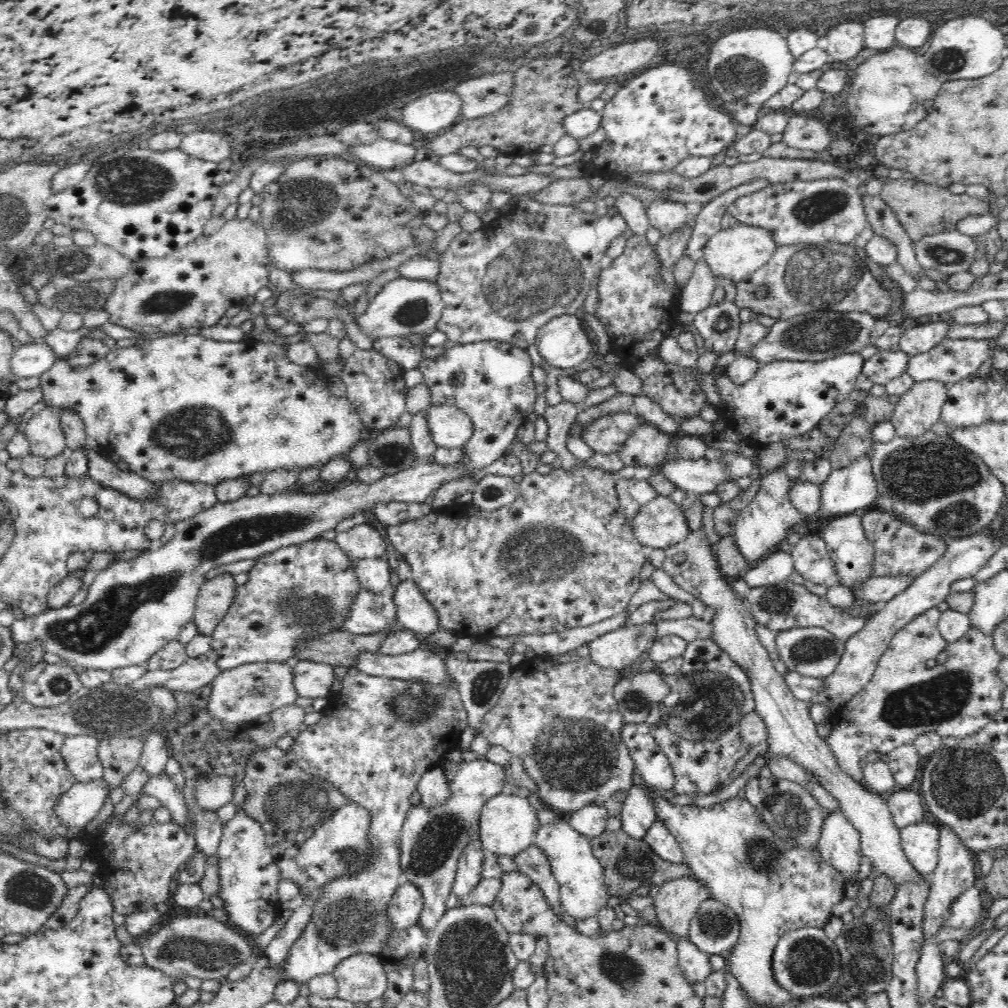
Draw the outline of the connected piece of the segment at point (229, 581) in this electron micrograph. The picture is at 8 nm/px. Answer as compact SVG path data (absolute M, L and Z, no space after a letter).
M228 572L207 580L201 586L193 618L198 632L211 636L230 608L238 587L234 575Z

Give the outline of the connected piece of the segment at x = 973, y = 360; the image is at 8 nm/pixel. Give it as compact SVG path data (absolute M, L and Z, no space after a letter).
M944 339L938 343L932 350L917 355L910 355L908 359L908 376L915 382L924 382L926 380L938 380L947 386L956 384L977 374L984 362L987 362L992 356L992 344L986 339Z

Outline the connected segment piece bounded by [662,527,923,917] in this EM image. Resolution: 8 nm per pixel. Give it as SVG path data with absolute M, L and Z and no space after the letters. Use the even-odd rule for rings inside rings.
M700 527L696 532L689 531L689 535L678 544L665 549L666 558L663 562L663 570L672 577L674 584L678 584L684 592L692 594L703 602L707 608L713 608L714 614L711 620L713 641L734 661L734 664L742 667L751 682L751 691L755 698L755 711L764 720L767 727L768 750L765 754L758 756L744 772L729 786L724 787L717 793L706 796L697 796L693 799L696 807L710 807L714 804L734 799L739 790L743 789L752 779L760 777L759 773L768 760L786 756L792 758L798 765L802 766L814 779L829 793L838 803L844 816L852 823L852 826L860 833L861 852L863 856L872 861L871 873L865 881L861 882L861 890L855 899L843 898L832 907L831 913L840 917L842 914L850 914L851 909L864 903L871 893L873 880L878 875L886 875L900 886L908 881L921 881L919 872L910 865L900 843L900 828L893 821L889 806L886 804L885 796L880 796L872 791L867 792L861 783L843 772L826 740L818 736L816 724L810 715L812 702L798 700L788 688L784 677L774 667L768 651L760 643L756 633L755 618L748 610L749 602L736 591L730 581L718 571L716 563L716 546L708 543L704 529ZM713 548L713 549L712 549Z

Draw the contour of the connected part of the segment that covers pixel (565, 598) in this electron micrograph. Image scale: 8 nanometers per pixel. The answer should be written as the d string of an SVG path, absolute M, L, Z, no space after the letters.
M578 465L567 471L564 467L554 470L535 470L533 473L523 475L518 483L520 492L514 502L493 510L483 512L470 503L454 503L444 508L433 510L424 518L402 522L402 524L387 526L386 536L390 544L400 552L401 557L409 564L412 579L424 598L430 601L430 605L438 613L438 630L449 630L456 636L466 634L474 639L488 637L509 637L512 634L548 634L549 632L562 632L577 626L592 626L597 622L616 616L627 610L630 598L640 588L639 572L647 560L646 548L638 542L633 533L633 528L624 515L624 509L620 506L616 490L619 479L618 473L605 471L602 467L589 467Z

